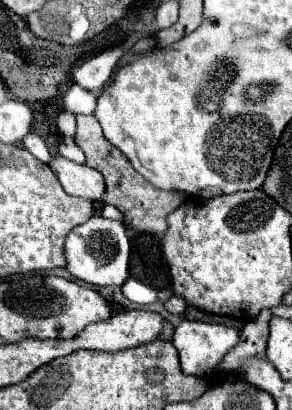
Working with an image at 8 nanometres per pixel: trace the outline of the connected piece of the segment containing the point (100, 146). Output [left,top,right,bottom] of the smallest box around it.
[74,115,186,239]

